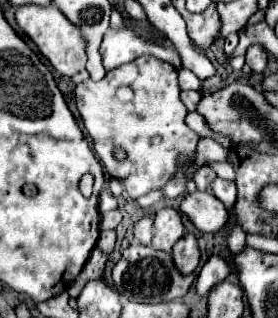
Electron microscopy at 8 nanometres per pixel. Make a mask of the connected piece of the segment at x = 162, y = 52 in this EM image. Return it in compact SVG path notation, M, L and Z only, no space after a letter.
M123 25L117 31L107 31L101 43L101 55L103 55L105 69L115 69L145 53L155 55L157 59L163 59L177 69L181 67L181 57L175 49L167 47L161 41L153 41L153 39L137 35L129 25Z

